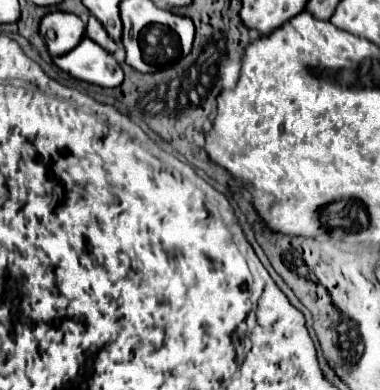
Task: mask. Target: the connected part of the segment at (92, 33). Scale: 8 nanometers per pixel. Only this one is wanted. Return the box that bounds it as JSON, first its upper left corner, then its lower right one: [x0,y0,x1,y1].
[86,16,116,54]

